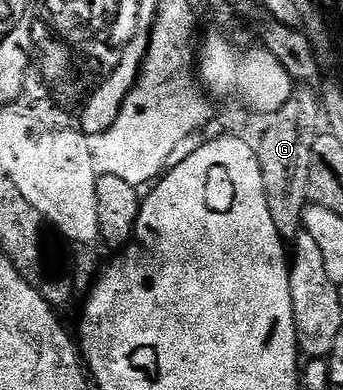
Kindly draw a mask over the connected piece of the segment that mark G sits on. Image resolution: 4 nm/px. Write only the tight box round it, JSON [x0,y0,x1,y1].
[257,87,321,238]

